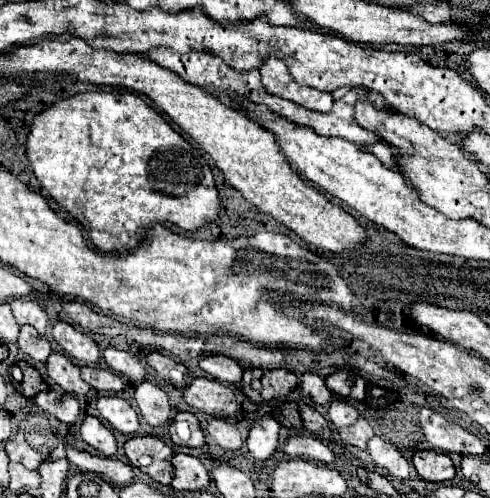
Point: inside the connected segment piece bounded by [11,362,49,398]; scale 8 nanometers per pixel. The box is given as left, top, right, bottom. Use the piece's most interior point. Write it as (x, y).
(32, 382)

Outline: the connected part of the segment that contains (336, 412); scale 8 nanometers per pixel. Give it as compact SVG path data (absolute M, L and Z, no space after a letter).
M333 400L329 404L329 420L337 426L337 428L343 428L343 426L351 426L355 424L359 418L359 412L345 400Z

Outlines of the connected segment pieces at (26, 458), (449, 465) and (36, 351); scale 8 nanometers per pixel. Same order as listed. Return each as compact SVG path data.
M17 430L17 434L11 436L11 440L5 444L5 452L11 462L19 462L29 470L35 470L43 462L43 454L27 442L23 430Z
M421 450L413 456L413 466L423 480L429 482L445 482L455 476L453 462L447 454L439 454L433 450Z
M21 326L17 346L37 362L45 362L51 354L51 346L45 336L41 336L33 326Z

